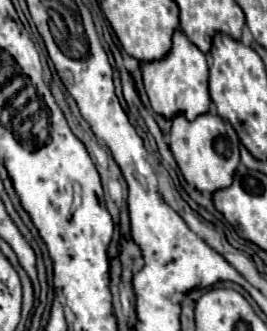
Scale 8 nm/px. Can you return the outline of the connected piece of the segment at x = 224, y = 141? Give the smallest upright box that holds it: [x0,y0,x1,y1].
[170,113,240,193]

